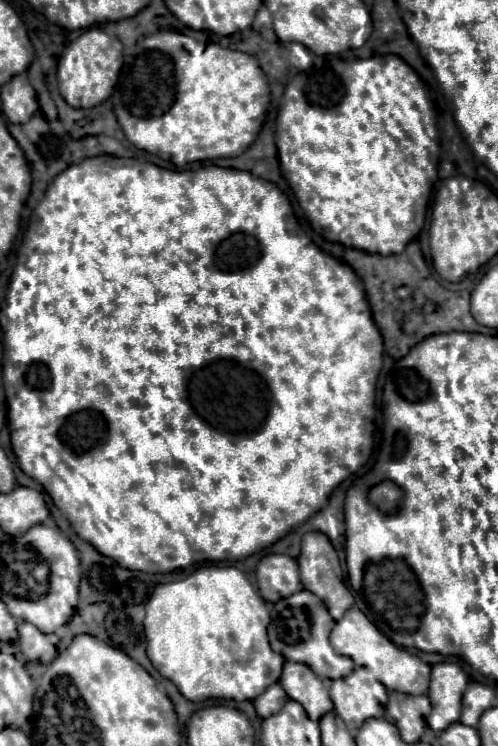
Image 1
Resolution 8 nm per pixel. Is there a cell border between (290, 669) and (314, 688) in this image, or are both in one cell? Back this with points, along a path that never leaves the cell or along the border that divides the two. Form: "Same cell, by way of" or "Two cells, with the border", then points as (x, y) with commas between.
Same cell, by way of (299, 669)

